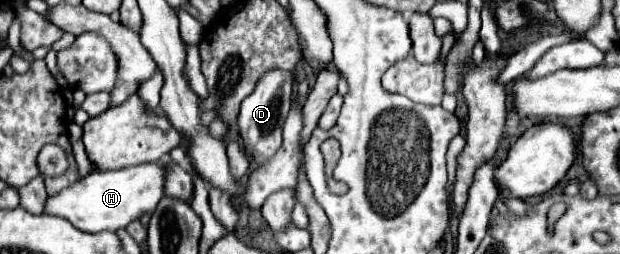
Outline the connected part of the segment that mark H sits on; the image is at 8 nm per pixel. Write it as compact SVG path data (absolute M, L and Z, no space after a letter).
M167 160L145 162L121 170L91 172L71 188L65 188L57 196L47 198L47 214L67 218L75 228L83 232L117 232L119 228L125 228L129 222L139 220L145 212L155 210L159 200L165 196L165 166Z

